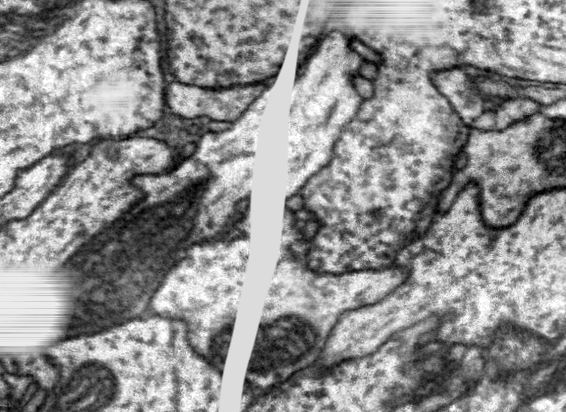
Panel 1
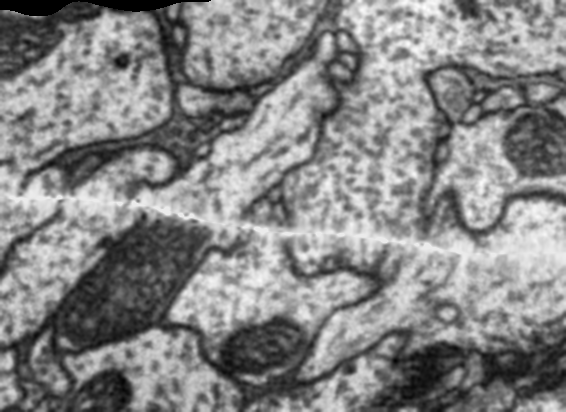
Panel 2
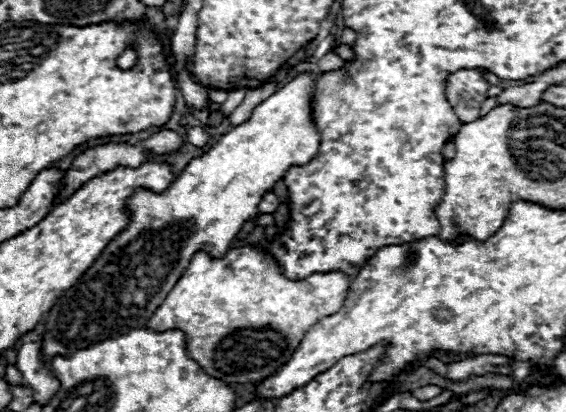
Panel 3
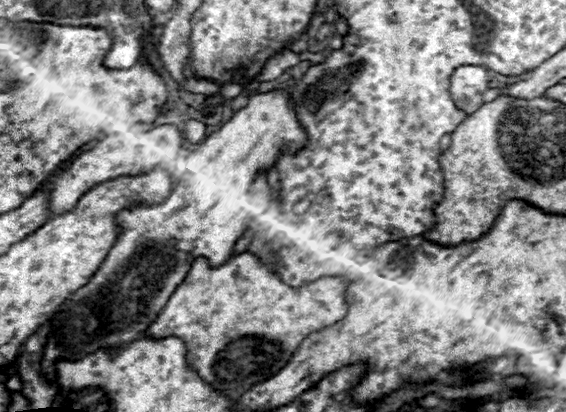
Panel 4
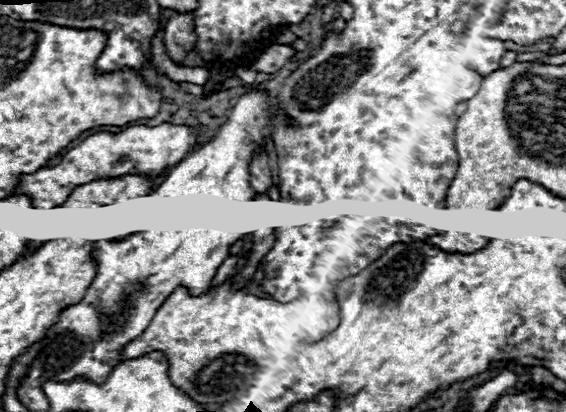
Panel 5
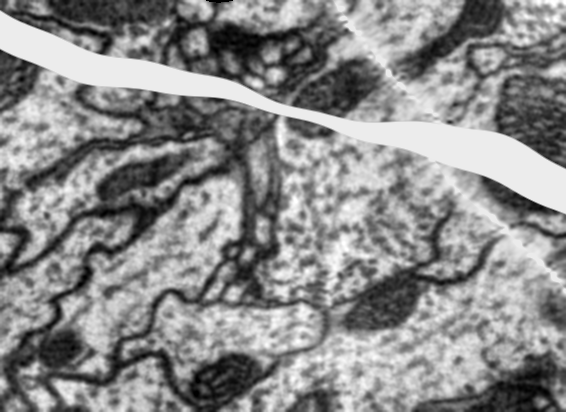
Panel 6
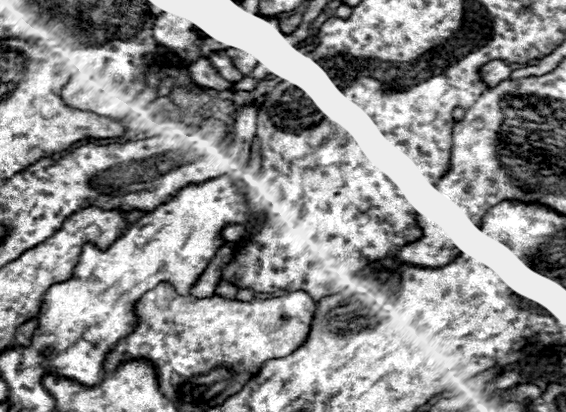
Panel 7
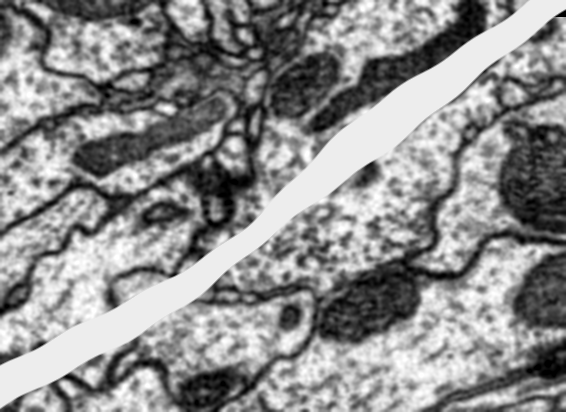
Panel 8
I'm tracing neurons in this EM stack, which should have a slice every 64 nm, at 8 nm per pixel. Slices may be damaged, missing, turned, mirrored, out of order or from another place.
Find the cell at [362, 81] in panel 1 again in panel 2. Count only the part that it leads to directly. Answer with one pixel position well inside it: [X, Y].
[337, 70]

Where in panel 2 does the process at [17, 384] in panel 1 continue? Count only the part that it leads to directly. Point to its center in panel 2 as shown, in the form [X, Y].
[33, 394]

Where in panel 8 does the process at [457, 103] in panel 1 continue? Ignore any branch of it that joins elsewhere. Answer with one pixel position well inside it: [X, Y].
[513, 95]

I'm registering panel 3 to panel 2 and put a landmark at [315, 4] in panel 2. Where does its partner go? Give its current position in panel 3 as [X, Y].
[321, 5]

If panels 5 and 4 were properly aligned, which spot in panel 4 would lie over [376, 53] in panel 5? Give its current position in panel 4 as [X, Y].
[373, 61]

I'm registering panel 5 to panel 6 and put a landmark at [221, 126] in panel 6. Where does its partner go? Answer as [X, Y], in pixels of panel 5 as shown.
[215, 105]

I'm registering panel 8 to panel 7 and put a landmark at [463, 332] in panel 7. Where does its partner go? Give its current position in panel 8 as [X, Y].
[485, 340]

